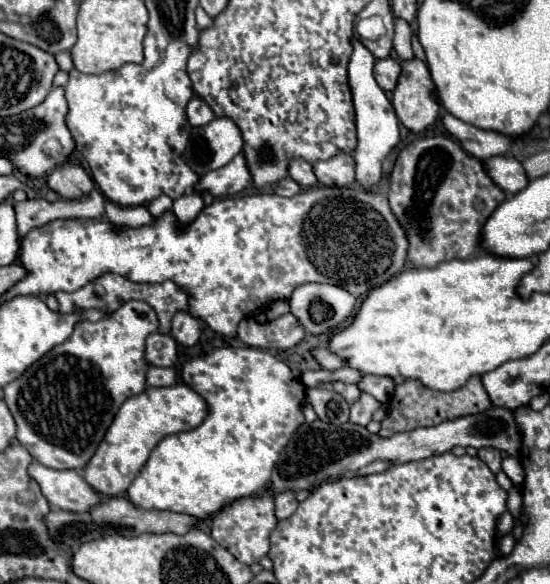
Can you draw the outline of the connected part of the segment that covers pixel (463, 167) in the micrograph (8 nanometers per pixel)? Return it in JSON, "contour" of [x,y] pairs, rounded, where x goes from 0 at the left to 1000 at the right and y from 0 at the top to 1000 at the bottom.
{"contour":[[[813,233],[762,236],[736,250],[718,277],[704,336],[744,404],[744,445],[776,459],[864,435],[882,377],[918,342],[918,329],[896,315],[878,281]]]}

